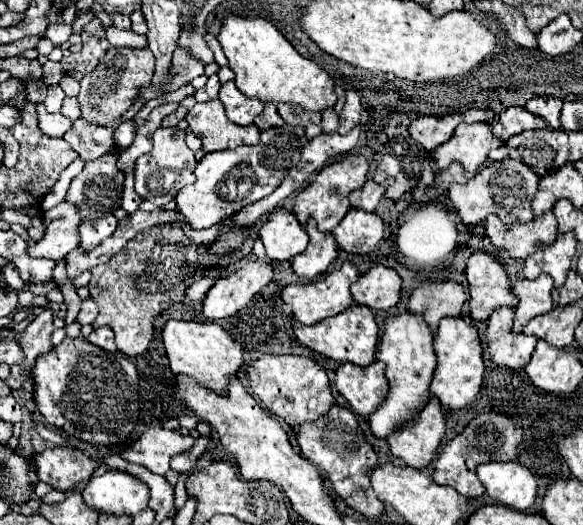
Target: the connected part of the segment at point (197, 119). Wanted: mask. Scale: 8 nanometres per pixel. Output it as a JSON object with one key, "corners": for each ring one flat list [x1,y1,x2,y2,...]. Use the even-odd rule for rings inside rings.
{"corners":[[220,100,210,102,198,102,194,108,186,114,188,126,192,134,196,134,202,140,202,148,206,152,218,152,218,150,234,150,242,144,258,144,260,142,260,130,258,126,236,126,230,122,224,114]]}

